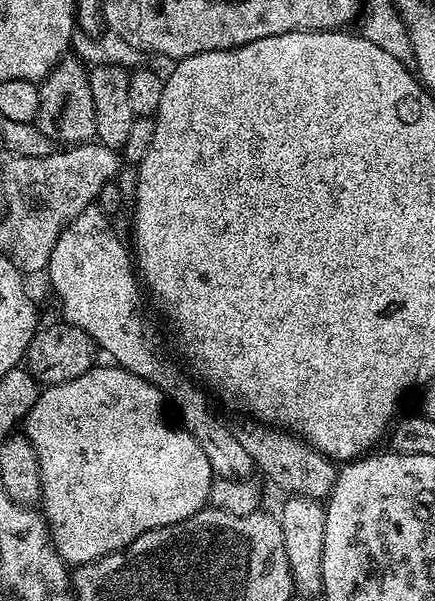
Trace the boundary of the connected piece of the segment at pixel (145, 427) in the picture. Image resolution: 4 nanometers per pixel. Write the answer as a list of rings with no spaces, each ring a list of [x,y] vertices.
[[[116,363],[98,364],[88,369],[79,379],[67,379],[67,383],[44,386],[38,392],[31,411],[27,411],[23,422],[23,435],[35,447],[35,455],[39,459],[39,471],[41,472],[41,500],[40,504],[45,505],[43,516],[45,524],[49,527],[49,535],[53,538],[53,546],[57,553],[70,566],[76,567],[86,565],[88,561],[98,561],[100,557],[106,557],[108,553],[117,553],[120,549],[127,549],[129,544],[139,535],[143,535],[152,529],[167,527],[179,523],[183,519],[191,519],[201,509],[209,505],[209,492],[213,486],[214,472],[211,463],[207,461],[207,455],[203,453],[203,447],[186,429],[176,424],[169,425],[165,418],[165,405],[167,398],[156,385],[147,383],[147,379],[139,379],[131,371],[121,368]]]

